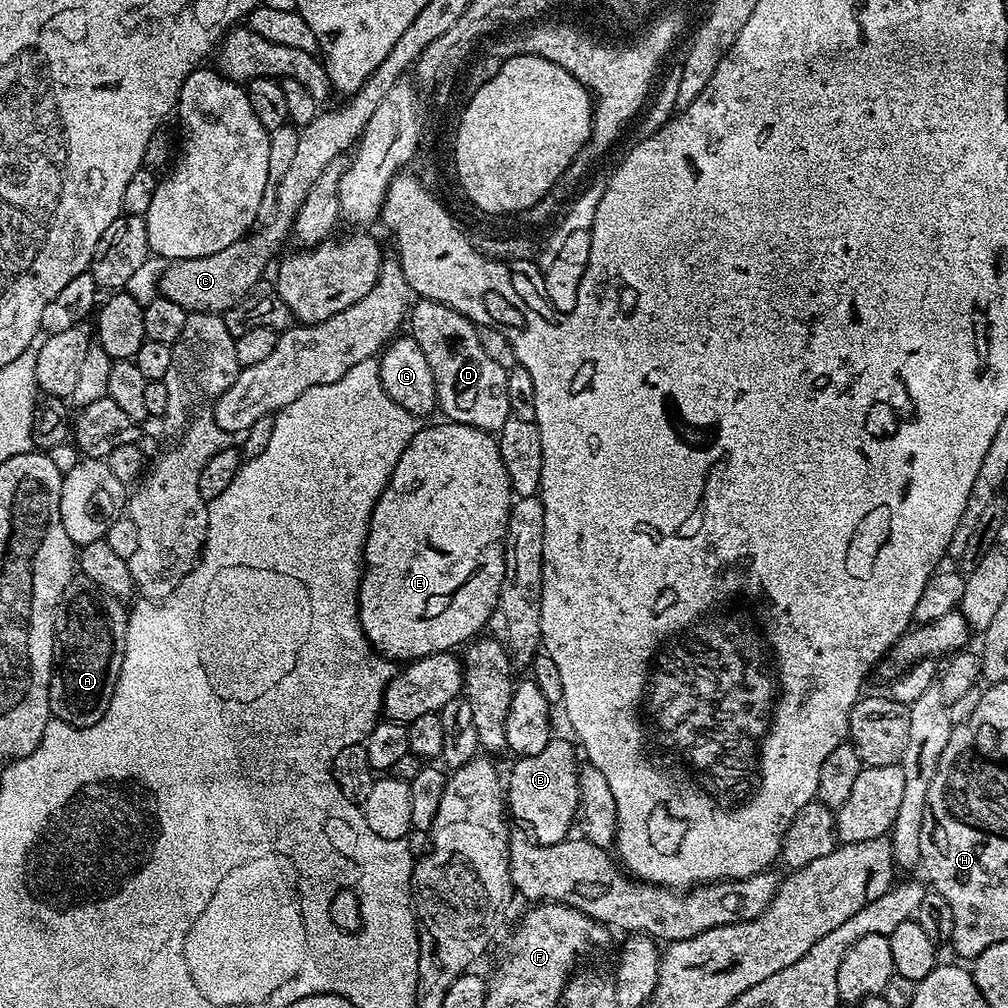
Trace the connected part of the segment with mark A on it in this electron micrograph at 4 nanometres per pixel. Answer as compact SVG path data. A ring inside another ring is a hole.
M73 575L66 586L56 607L56 647L48 687L48 706L55 719L75 728L89 728L106 714L126 646L128 612L123 606L119 599L84 575Z

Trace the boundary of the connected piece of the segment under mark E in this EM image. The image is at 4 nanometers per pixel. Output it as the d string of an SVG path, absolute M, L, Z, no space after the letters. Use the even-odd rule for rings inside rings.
M432 424L421 427L418 434L402 450L402 458L398 458L398 466L394 466L394 474L382 490L378 502L374 506L374 514L370 518L368 537L364 547L364 563L360 578L360 625L373 648L382 656L393 662L411 662L423 656L450 652L467 645L473 638L485 631L488 619L494 616L500 603L500 591L504 585L504 550L508 539L508 519L510 518L514 493L510 486L510 478L506 474L506 466L502 466L502 454L497 437L481 428L465 424Z

